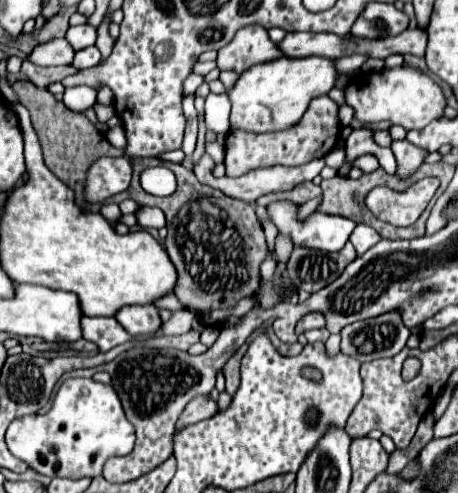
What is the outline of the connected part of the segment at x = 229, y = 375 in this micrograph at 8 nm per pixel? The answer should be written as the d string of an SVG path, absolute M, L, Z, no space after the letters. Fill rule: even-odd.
M247 343L242 345L233 353L233 357L227 361L227 367L223 367L223 373L225 373L225 379L227 379L227 393L229 393L229 395L235 393L235 387L239 387L241 360L247 348Z

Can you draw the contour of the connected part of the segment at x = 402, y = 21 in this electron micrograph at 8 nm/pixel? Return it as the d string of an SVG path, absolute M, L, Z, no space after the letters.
M369 3L355 21L351 33L363 39L379 39L399 35L409 27L409 17L387 3Z

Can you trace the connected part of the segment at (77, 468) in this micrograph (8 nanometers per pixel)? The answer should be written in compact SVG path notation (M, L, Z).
M65 379L51 409L45 415L25 415L15 419L5 435L9 451L25 461L29 469L47 477L97 477L109 457L131 453L135 429L125 419L121 401L111 385L93 379Z

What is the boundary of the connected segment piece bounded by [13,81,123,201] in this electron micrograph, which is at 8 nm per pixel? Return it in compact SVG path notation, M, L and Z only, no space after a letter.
M15 81L13 89L19 95L19 101L31 113L31 123L39 137L45 165L63 183L67 183L77 193L77 201L81 201L83 199L83 173L89 169L89 165L97 161L99 157L121 157L123 151L113 147L83 113L75 113L67 109L63 101L57 101L47 89L35 87L31 81Z

